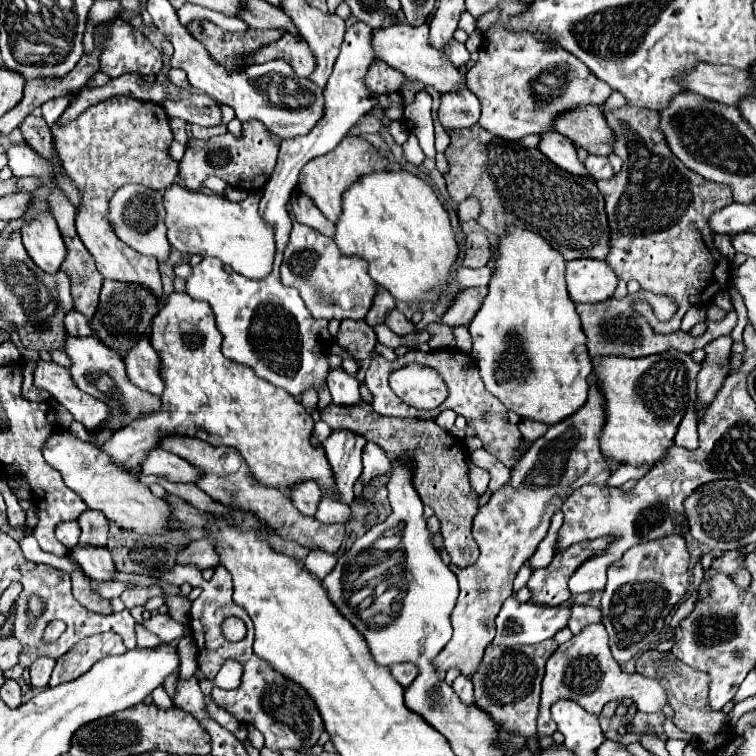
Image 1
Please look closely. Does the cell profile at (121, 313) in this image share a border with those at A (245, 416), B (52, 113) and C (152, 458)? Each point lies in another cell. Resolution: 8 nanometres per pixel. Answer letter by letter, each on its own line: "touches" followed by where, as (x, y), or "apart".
A: touches (153, 317)
B: apart
C: apart

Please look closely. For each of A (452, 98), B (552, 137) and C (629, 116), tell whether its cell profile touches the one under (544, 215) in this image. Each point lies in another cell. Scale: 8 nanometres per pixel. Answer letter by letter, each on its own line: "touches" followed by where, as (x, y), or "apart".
A: touches (463, 129)
B: touches (558, 165)
C: touches (606, 217)

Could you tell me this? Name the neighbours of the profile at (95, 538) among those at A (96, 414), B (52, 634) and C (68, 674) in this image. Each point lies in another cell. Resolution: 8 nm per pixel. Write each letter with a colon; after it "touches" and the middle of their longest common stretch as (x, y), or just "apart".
A: apart
B: apart
C: apart

